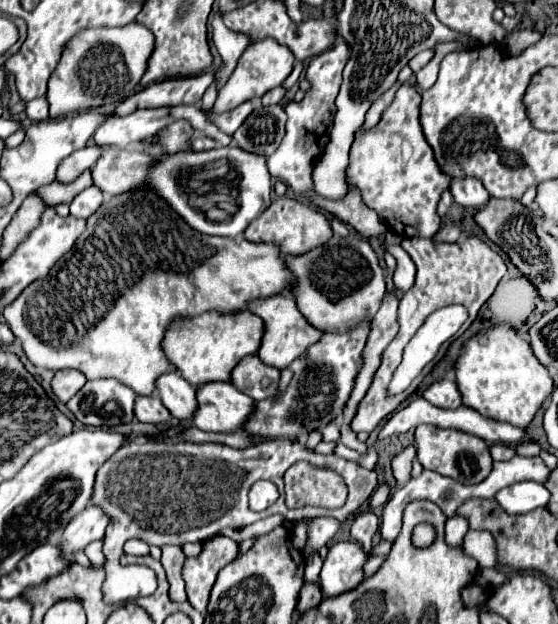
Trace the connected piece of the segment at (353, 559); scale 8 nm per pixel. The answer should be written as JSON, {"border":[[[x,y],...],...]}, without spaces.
{"border":[[[353,541],[335,543],[323,561],[319,577],[321,591],[327,597],[335,597],[343,591],[355,589],[365,579],[363,567],[369,561],[369,557],[371,553],[367,553],[361,545]]]}

